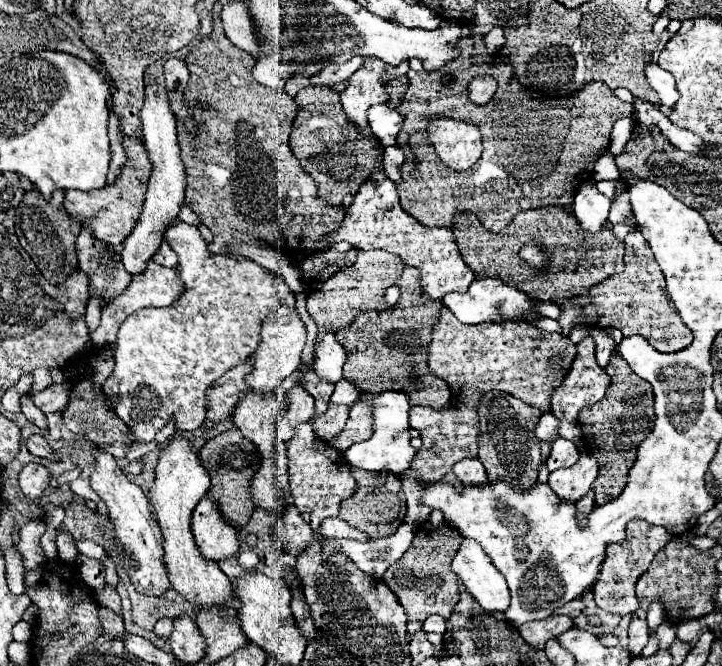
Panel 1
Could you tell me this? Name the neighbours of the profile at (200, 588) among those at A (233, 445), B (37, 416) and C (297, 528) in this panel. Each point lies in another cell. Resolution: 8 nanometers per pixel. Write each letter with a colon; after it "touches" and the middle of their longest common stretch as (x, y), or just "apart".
A: touches (207, 471)
B: apart
C: apart

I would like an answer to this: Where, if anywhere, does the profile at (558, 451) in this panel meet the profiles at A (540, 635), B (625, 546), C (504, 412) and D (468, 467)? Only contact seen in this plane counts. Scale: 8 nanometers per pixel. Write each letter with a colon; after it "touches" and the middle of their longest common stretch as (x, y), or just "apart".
A: apart
B: apart
C: touches (549, 453)
D: apart

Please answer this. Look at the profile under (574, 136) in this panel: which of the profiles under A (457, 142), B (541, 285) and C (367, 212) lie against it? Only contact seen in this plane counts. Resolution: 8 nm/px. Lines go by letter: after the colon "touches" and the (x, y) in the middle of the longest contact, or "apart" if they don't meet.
A: touches (436, 150)
B: touches (510, 222)
C: touches (414, 217)

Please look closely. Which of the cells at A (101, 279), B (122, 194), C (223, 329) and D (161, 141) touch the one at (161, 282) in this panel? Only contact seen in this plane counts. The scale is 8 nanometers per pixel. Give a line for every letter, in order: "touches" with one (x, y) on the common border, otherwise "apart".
A: touches (120, 294)
B: apart
C: touches (153, 306)
D: touches (145, 270)

